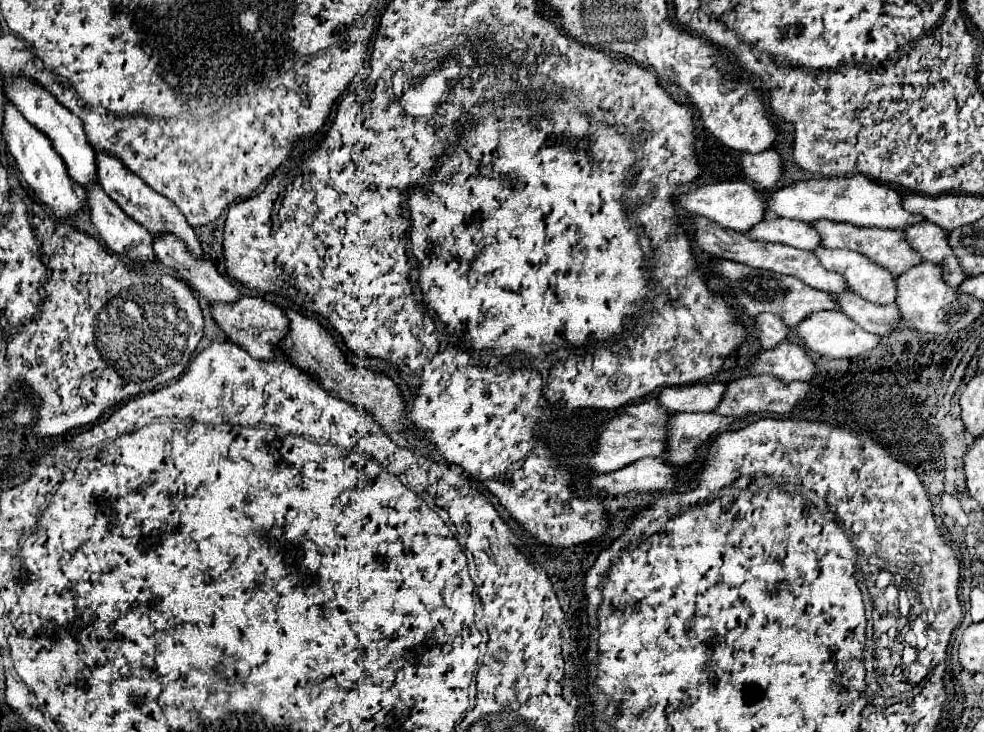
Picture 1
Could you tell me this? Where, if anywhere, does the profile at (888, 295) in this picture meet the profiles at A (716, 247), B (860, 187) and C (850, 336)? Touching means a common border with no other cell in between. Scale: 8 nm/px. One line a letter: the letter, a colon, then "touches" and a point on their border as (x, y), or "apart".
A: touches (832, 270)
B: apart
C: apart

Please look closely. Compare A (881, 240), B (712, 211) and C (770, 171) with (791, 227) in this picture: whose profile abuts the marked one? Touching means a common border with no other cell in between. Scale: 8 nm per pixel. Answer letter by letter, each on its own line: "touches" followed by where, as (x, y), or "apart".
A: touches (818, 232)
B: touches (757, 224)
C: apart

